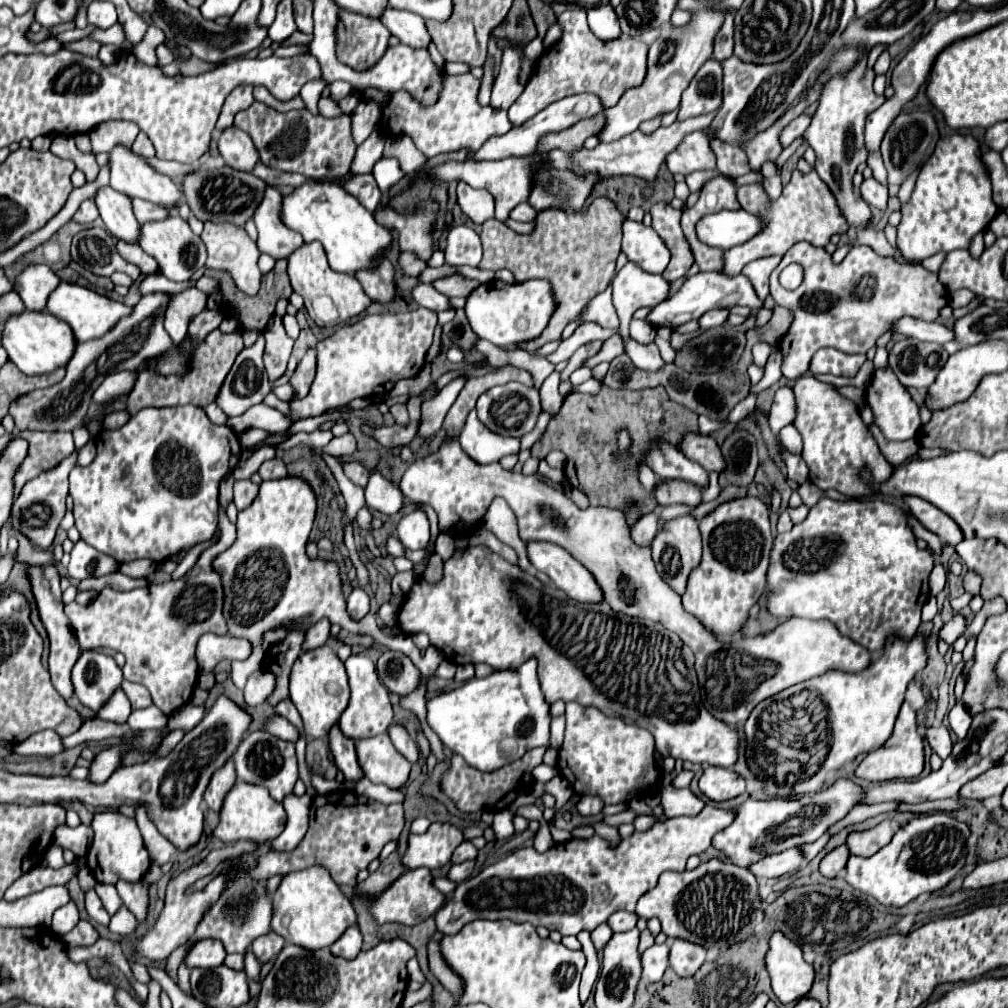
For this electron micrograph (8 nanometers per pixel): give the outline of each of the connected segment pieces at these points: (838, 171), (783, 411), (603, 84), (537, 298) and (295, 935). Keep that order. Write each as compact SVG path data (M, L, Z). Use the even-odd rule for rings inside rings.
M867 54L851 70L847 70L847 74L843 74L843 78L831 78L831 82L827 82L827 86L823 86L823 94L819 96L817 110L811 118L809 128L803 134L803 140L815 150L817 174L835 192L837 204L839 204L841 212L845 214L849 226L855 226L855 230L857 230L857 242L871 246L881 256L893 256L895 260L905 262L899 256L899 252L887 242L883 232L865 228L871 218L871 210L857 195L855 187L851 184L851 178L853 178L857 166L861 162L865 162L865 158L867 158L867 152L863 146L865 118L869 112L877 110L885 102L883 96L877 96L873 92L873 80L875 80L875 72L873 72L873 68L867 66Z
M811 378L797 380L793 390L791 388L777 390L769 412L769 426L773 434L777 434L783 426L791 422L803 436L803 460L809 466L809 480L821 490L833 488L845 496L869 496L873 494L873 490L867 484L863 486L863 482L859 480L859 470L871 468L877 484L887 480L887 476L891 474L891 464L881 456L877 442L867 432L867 426L863 424L855 402L841 398L833 388L829 388L829 384Z
M583 8L567 10L557 20L563 26L563 38L553 48L543 52L543 56L537 62L535 74L527 82L523 94L509 108L509 120L513 126L521 126L523 122L539 114L543 108L547 108L551 102L571 94L591 92L597 94L607 108L615 106L623 90L641 84L645 78L649 46L643 40L619 38L613 42L601 42L591 32L587 22L587 12Z
M491 280L473 290L465 304L465 314L473 332L479 338L489 340L501 348L511 348L515 344L535 340L547 328L553 310L555 304L547 280L527 280L521 284L505 284L499 280Z
M311 866L307 870L287 874L273 894L273 906L275 916L271 930L275 930L275 934L283 936L287 942L303 946L307 950L329 948L341 938L343 930L357 924L357 914L351 900L339 890L331 874L327 874L323 866Z

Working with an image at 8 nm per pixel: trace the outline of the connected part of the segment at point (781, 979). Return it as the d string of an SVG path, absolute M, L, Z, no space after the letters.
M781 932L771 936L767 970L771 976L771 988L783 1004L791 1004L809 996L809 990L815 982L815 970L803 960L801 948Z

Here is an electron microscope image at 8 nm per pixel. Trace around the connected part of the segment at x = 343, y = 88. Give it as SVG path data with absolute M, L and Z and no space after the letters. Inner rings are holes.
M331 82L331 86L333 86L333 90L331 90L329 98L331 98L335 104L339 104L345 96L351 94L351 84L347 84L347 82Z

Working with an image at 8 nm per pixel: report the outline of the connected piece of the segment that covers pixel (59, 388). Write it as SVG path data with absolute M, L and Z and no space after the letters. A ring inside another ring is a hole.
M149 294L139 300L135 306L135 312L129 318L123 318L115 330L105 334L99 340L89 340L81 342L77 346L77 352L67 366L67 374L61 384L51 386L47 390L35 390L29 392L21 398L17 398L9 414L15 418L15 428L17 430L73 430L75 426L81 426L95 388L107 374L119 372L119 370L135 370L143 360L153 358L173 346L169 334L163 328L163 314L167 308L167 294ZM141 326L141 334L139 334Z

